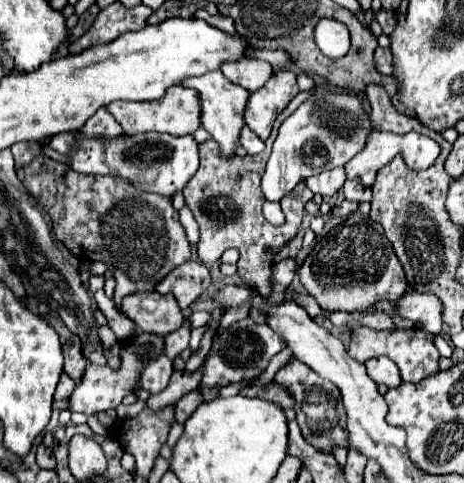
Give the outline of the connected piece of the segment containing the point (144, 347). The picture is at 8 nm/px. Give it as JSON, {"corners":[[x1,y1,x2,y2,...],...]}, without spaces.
{"corners":[[135,333,125,343,121,343,121,367,119,369,111,369,109,365,105,365,105,367,97,367,93,363,87,365,79,385,75,387,75,391,69,399,69,409,85,413,85,415,115,409,123,401,125,395,135,391,135,387,139,385,139,377,141,377,143,369,147,367,147,363,151,359,157,359,163,353,165,353,165,341,163,341,161,335]]}

